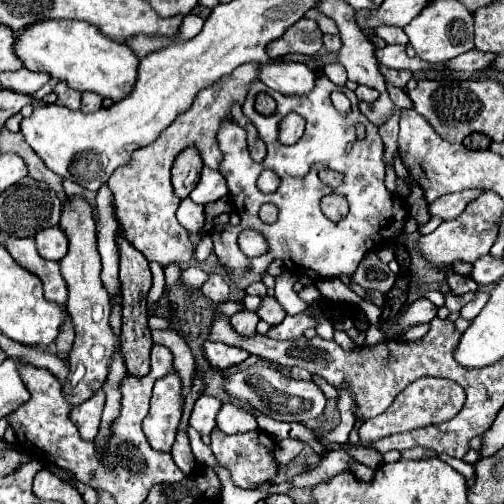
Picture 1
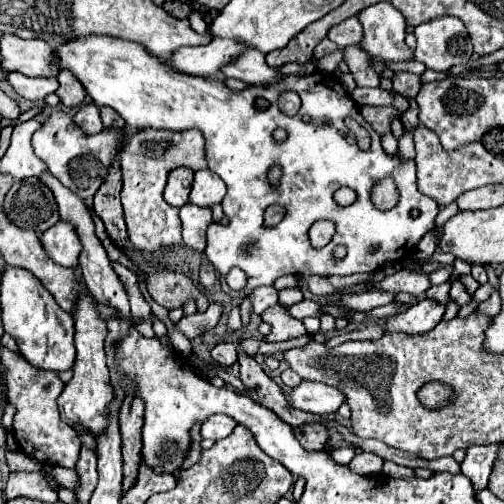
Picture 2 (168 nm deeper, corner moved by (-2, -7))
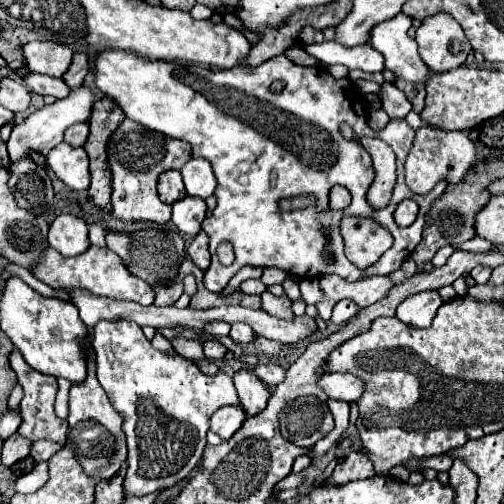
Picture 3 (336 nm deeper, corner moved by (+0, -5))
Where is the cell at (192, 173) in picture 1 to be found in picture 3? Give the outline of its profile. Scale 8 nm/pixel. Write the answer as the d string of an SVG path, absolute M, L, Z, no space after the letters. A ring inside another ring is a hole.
M165 171L165 173L161 173L157 189L159 189L161 201L165 201L165 203L175 203L175 201L179 201L179 199L183 199L187 195L179 171Z

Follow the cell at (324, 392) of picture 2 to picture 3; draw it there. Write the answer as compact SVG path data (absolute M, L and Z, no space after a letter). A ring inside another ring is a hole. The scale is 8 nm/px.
M327 373L321 377L319 385L329 399L341 399L347 403L357 401L365 391L365 381L351 373Z

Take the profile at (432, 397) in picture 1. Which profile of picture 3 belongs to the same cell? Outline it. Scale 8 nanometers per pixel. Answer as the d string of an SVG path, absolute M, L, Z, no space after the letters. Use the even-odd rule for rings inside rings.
M349 453L343 461L337 463L333 473L329 475L329 485L345 485L355 479L367 479L373 477L375 469L369 465L369 459L363 453Z

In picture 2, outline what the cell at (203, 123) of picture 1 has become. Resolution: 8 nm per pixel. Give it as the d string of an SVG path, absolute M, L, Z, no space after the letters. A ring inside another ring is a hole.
M141 129L131 137L125 151L119 155L123 189L121 203L127 223L129 241L137 251L155 253L171 249L181 243L181 219L179 209L165 203L163 189L171 169L181 165L193 169L207 169L205 159L205 137L197 129L189 131L167 131L167 129Z

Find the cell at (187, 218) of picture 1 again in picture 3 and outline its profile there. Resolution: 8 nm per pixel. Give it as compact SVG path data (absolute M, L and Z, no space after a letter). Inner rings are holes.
M187 195L185 199L179 199L173 203L173 223L183 235L197 235L201 229L201 221L205 219L207 205L201 197Z

